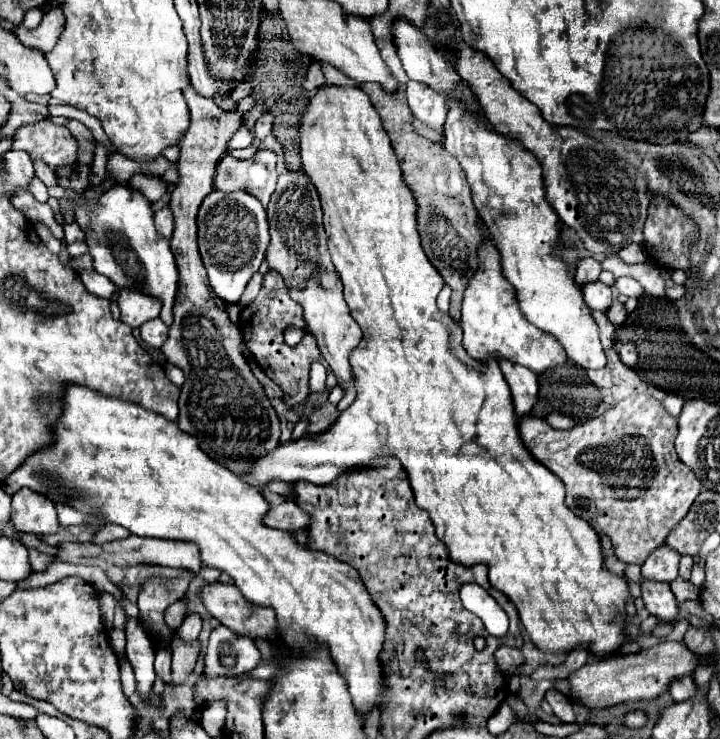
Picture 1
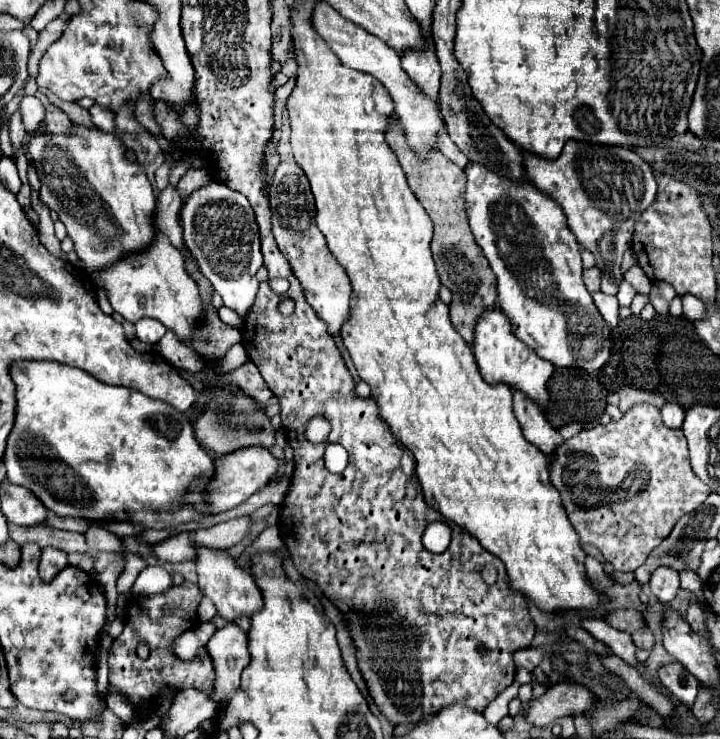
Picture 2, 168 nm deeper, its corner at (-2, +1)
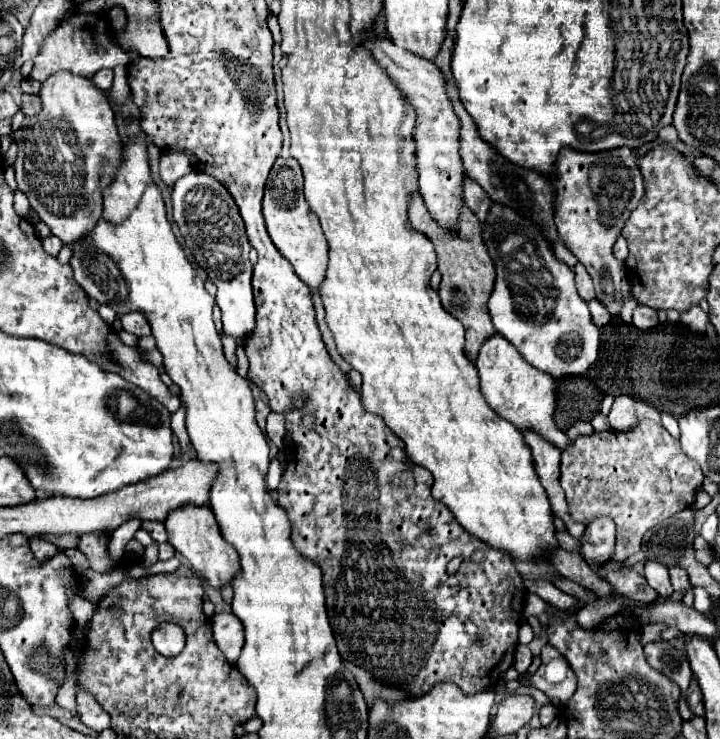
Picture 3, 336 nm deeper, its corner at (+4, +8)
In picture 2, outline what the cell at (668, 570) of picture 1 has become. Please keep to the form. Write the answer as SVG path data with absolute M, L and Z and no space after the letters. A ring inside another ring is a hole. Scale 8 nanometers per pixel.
M659 567L649 581L651 591L659 597L661 603L671 603L679 591L679 573L669 567Z

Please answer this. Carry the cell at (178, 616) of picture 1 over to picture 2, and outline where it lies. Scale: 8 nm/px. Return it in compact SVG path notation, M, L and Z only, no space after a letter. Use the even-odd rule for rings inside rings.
M199 547L197 557L195 557L195 565L197 565L197 575L199 575L199 587L203 589L205 597L209 597L215 603L217 611L223 617L235 619L237 615L243 615L243 613L251 615L261 609L263 597L261 597L259 587L255 585L253 577L247 571L243 571L225 549L215 551L209 547Z

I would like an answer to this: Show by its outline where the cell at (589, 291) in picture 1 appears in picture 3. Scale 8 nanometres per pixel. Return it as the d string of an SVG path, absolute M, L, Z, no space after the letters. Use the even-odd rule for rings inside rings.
M593 298L589 302L589 310L591 310L591 318L597 326L605 326L611 322L611 316L609 316L609 310L605 308L605 304L601 304L597 298Z

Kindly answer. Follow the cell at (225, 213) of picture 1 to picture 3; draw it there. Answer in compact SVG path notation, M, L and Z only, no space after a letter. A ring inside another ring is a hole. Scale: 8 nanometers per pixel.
M189 172L173 186L173 220L193 252L195 262L217 286L217 306L223 312L223 334L241 338L255 328L255 302L251 290L253 264L249 262L249 238L239 208L225 186L203 172Z

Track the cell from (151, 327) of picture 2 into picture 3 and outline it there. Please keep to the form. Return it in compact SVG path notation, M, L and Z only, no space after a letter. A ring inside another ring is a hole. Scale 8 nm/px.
M129 312L129 314L123 314L121 316L121 326L125 332L131 332L135 336L149 336L151 334L151 328L149 328L149 322L145 320L145 316L141 316L141 312Z

